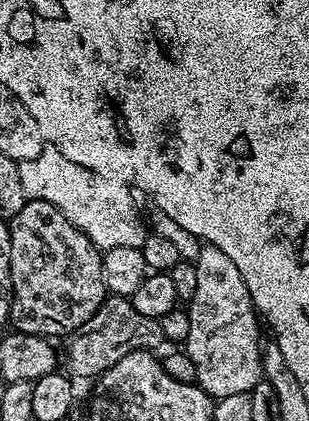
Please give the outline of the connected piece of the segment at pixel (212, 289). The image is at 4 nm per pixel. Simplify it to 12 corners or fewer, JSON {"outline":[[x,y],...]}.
{"outline":[[195,256],[183,350],[214,398],[263,379],[261,328],[235,262]]}

